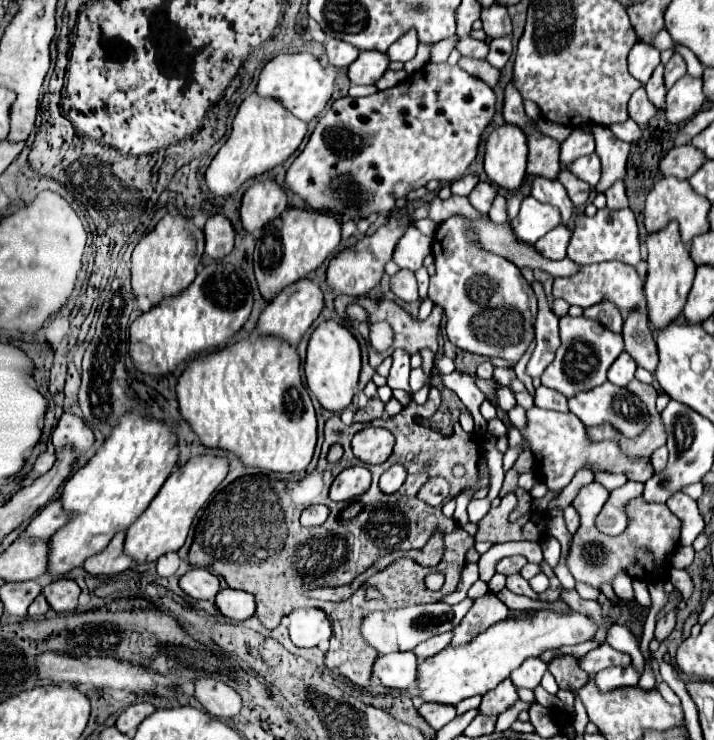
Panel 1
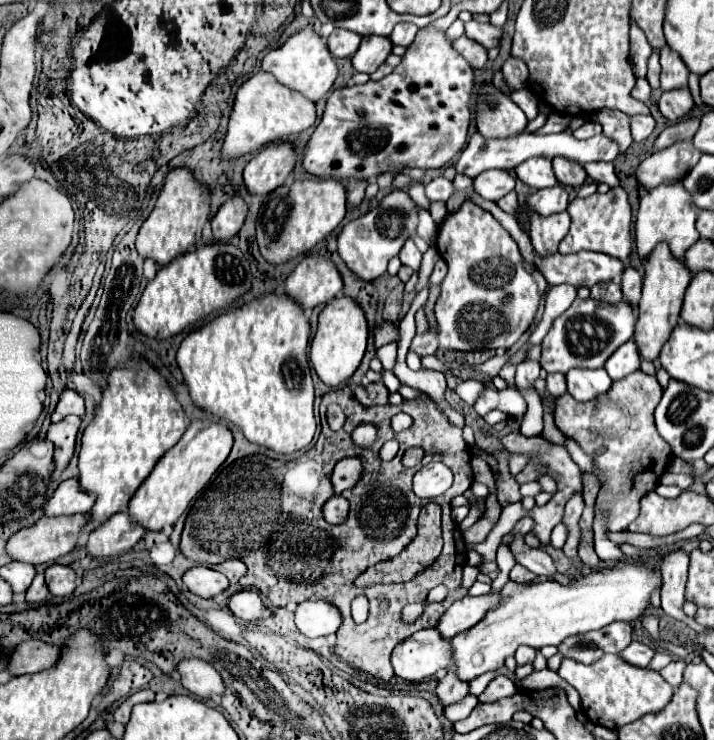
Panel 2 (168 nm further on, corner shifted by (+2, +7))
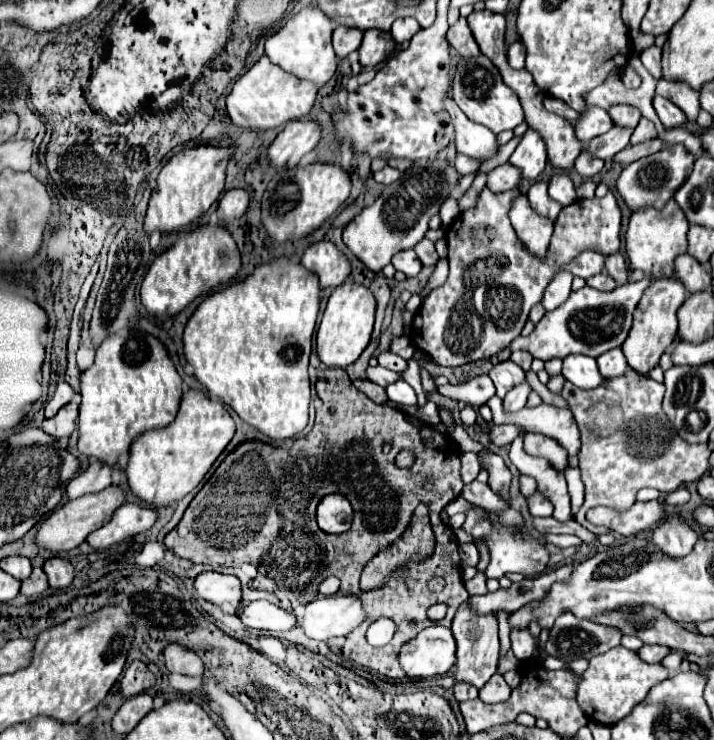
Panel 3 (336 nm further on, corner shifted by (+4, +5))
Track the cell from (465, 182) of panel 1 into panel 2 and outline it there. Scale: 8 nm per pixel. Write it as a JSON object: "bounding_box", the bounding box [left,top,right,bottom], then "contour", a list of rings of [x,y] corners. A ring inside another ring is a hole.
{"bounding_box":[455,131,617,179],"contour":[[[567,131],[557,133],[557,135],[523,133],[521,137],[513,137],[513,141],[485,141],[481,137],[481,133],[475,133],[471,137],[469,145],[463,149],[459,161],[455,163],[455,169],[457,169],[457,173],[473,179],[487,169],[503,169],[503,171],[515,169],[519,163],[527,161],[529,157],[547,157],[547,159],[563,157],[563,159],[569,159],[573,163],[585,165],[585,163],[593,163],[593,161],[613,161],[617,157],[617,145],[613,145],[613,141],[609,141],[605,135],[591,137],[591,139],[585,139],[585,141],[577,141]]]}

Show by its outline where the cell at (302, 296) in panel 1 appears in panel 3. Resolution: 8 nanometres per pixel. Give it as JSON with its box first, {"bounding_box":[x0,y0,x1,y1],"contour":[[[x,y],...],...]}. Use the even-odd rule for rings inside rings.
{"bounding_box":[301,241,351,289],"contour":[[[331,241],[313,243],[303,253],[301,263],[303,263],[303,267],[307,267],[319,275],[319,285],[323,289],[339,287],[351,275],[349,259]]]}

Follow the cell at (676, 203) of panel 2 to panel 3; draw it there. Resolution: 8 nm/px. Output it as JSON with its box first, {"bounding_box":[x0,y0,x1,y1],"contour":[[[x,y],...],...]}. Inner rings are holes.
{"bounding_box":[625,199,689,279],"contour":[[[671,199],[663,211],[655,211],[647,207],[647,211],[637,211],[629,219],[629,227],[625,233],[625,249],[629,257],[629,269],[643,271],[647,277],[659,279],[659,277],[671,277],[673,275],[673,261],[677,255],[683,255],[687,251],[687,231],[689,223],[683,219],[683,211],[679,211],[679,205]]]}

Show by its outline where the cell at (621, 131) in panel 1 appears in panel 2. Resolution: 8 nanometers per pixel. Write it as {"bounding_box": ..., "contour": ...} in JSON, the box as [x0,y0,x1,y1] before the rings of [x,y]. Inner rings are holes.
{"bounding_box":[631,115,655,141],"contour":[[[633,115],[631,117],[631,135],[635,141],[643,141],[651,135],[655,121],[651,115]]]}

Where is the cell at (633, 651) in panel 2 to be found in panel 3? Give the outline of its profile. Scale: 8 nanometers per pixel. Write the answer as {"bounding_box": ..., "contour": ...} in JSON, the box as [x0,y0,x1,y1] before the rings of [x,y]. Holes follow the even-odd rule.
{"bounding_box":[639,645,671,663],"contour":[[[643,645],[639,649],[639,657],[647,663],[659,663],[669,653],[671,653],[671,647],[665,647],[665,645]]]}

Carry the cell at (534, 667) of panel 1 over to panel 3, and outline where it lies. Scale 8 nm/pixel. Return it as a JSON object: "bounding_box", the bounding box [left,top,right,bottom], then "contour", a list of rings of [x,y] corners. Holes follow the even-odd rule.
{"bounding_box":[511,627,537,661],"contour":[[[513,627],[511,629],[511,649],[519,661],[527,661],[537,651],[537,639],[529,633],[527,627]]]}

